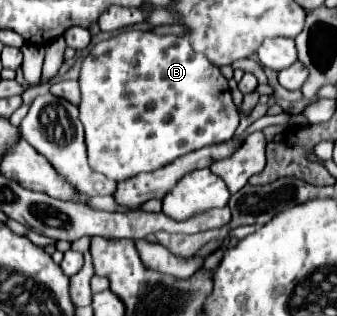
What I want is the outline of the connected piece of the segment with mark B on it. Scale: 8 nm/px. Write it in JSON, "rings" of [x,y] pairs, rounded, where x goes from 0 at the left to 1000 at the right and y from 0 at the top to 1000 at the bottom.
{"rings":[[[371,92],[353,98],[341,111],[329,111],[312,130],[294,130],[288,142],[276,142],[276,155],[264,161],[264,174],[246,187],[240,199],[240,244],[234,244],[234,269],[240,269],[240,326],[234,326],[234,377],[252,402],[252,459],[258,459],[258,491],[264,491],[264,522],[288,541],[306,547],[312,560],[335,566],[335,573],[377,573],[412,547],[442,547],[460,541],[507,509],[519,509],[525,497],[614,465],[614,459],[638,459],[638,453],[662,453],[680,446],[697,427],[697,408],[709,396],[709,351],[685,313],[680,294],[680,269],[674,250],[662,244],[662,231],[602,174],[573,161],[561,117],[531,117],[531,111],[478,111],[460,98],[407,98],[407,92]]]}

